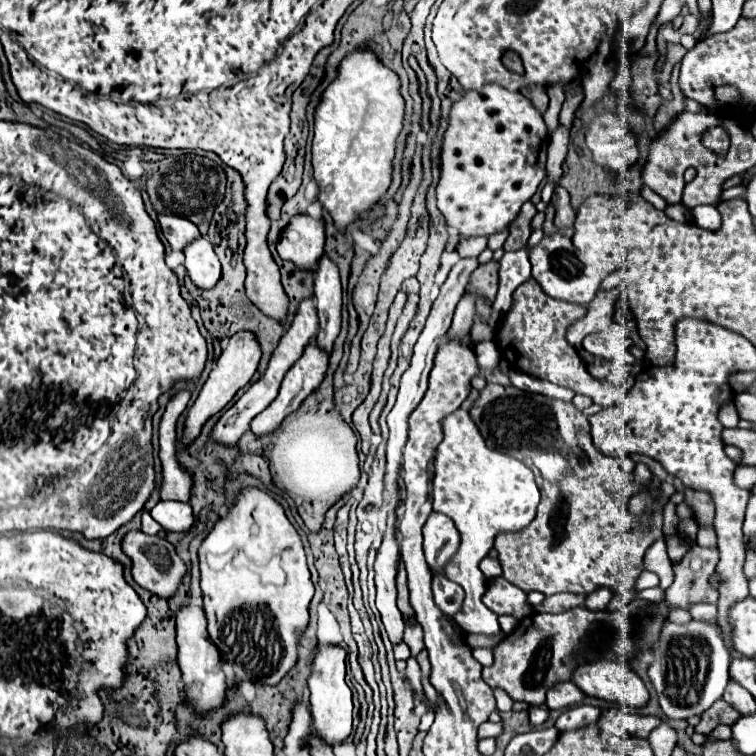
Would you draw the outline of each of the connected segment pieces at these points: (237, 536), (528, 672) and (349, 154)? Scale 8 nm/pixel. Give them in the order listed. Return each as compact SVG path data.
M244 488L228 514L218 518L214 528L198 548L200 588L204 594L204 612L208 616L210 640L222 654L222 660L234 666L240 680L250 676L252 682L266 686L278 684L296 664L298 636L308 624L308 604L314 596L314 584L306 566L306 554L296 528L284 514L284 508L258 488Z
M578 606L562 614L530 614L494 648L494 664L482 668L482 680L486 680L490 688L502 688L514 702L540 706L544 704L546 692L556 682L570 680L578 664L616 658L618 654L612 652L614 636L612 614L608 614L608 610L590 612Z
M354 50L340 64L338 78L322 94L322 102L316 108L314 140L312 140L312 166L314 178L320 186L320 202L342 230L360 214L366 214L390 186L392 158L396 148L396 136L402 130L404 100L398 90L398 76L384 68L378 58L368 50Z

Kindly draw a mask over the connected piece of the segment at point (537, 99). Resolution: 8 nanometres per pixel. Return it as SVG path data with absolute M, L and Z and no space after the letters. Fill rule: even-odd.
M526 86L520 90L526 98L532 100L532 104L540 110L540 112L546 112L548 108L548 94L546 94L546 88L542 86Z

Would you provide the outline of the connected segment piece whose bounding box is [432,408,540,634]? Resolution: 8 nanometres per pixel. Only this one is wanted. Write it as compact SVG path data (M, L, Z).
M464 408L452 412L446 416L446 420L442 420L442 432L444 438L436 448L434 462L432 510L450 516L460 532L458 552L442 568L442 574L448 580L460 584L466 592L466 598L454 622L458 622L464 632L502 634L498 616L482 604L486 578L478 570L478 564L492 550L498 534L520 532L530 524L530 520L534 520L540 492L534 482L534 474L526 464L486 446L482 434Z

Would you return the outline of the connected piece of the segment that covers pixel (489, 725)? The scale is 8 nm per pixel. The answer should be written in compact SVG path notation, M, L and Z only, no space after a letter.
M487 720L478 728L478 740L482 740L482 738L494 738L494 736L498 736L501 732L502 722L493 723Z

